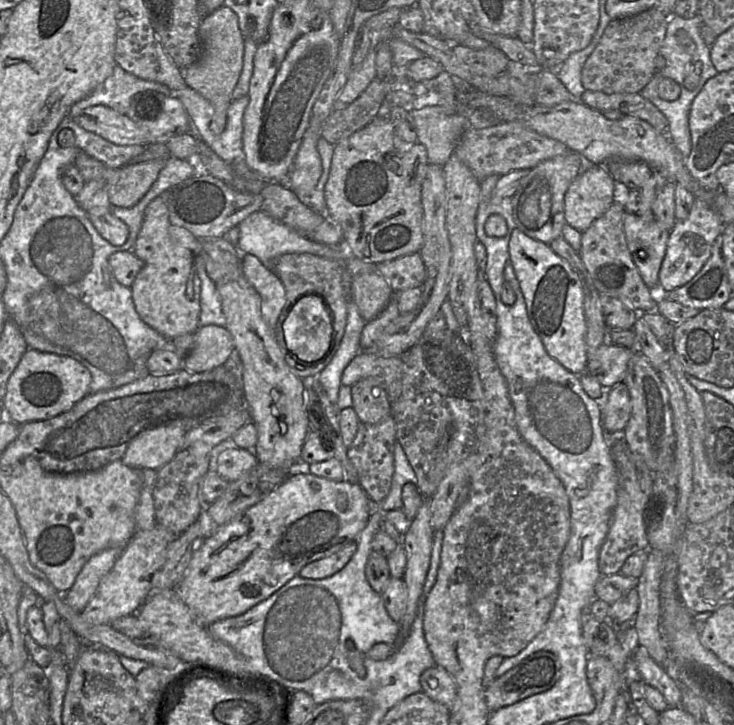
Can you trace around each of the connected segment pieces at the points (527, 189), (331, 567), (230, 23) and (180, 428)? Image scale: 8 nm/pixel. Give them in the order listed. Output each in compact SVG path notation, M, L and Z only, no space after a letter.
M574 151L545 160L529 170L522 178L513 195L513 218L520 231L530 238L545 244L562 236L562 228L566 223L564 217L564 197L576 177L589 165L584 158Z
M350 541L335 553L305 565L299 576L306 579L323 579L341 570L357 549L357 542Z
M223 5L203 18L199 27L199 36L202 42L200 58L184 69L183 80L186 86L200 93L212 104L214 115L210 122L210 130L215 135L219 135L225 129L232 92L243 65L243 36L239 29L236 14Z
M171 421L147 429L129 444L121 461L136 470L158 470L180 450L186 432L182 421Z

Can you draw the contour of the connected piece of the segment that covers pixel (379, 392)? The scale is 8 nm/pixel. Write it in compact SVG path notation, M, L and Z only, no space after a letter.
M367 377L351 386L352 408L359 421L375 424L391 414L385 385L380 379Z

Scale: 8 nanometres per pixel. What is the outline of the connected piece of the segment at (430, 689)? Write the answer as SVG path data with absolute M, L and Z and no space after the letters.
M434 665L426 669L420 676L422 692L432 700L449 709L456 697L456 683L452 676L442 667Z

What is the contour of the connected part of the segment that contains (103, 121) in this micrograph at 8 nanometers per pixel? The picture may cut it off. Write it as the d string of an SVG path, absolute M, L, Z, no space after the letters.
M103 105L86 108L73 120L85 130L116 145L147 146L150 144L148 133L137 126L127 115L122 115Z

